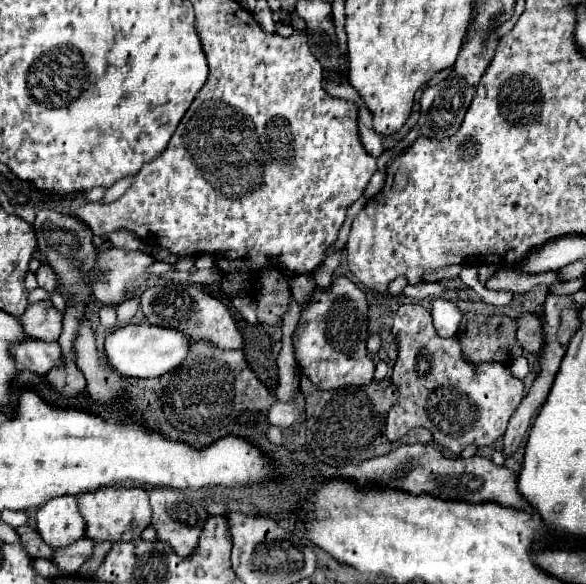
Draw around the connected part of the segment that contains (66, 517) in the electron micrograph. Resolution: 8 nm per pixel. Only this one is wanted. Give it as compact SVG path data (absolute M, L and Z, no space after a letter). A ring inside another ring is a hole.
M51 498L37 512L37 530L53 548L65 548L85 536L85 520L77 510L77 498Z

